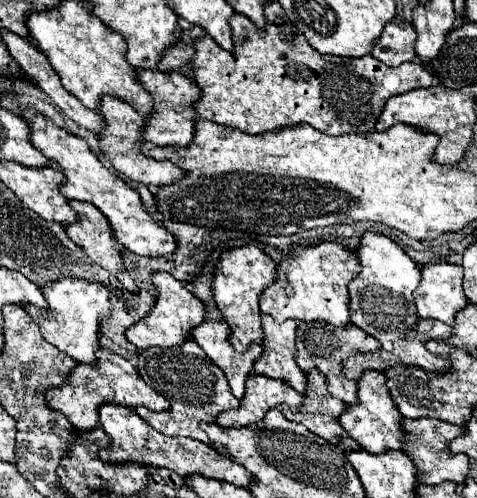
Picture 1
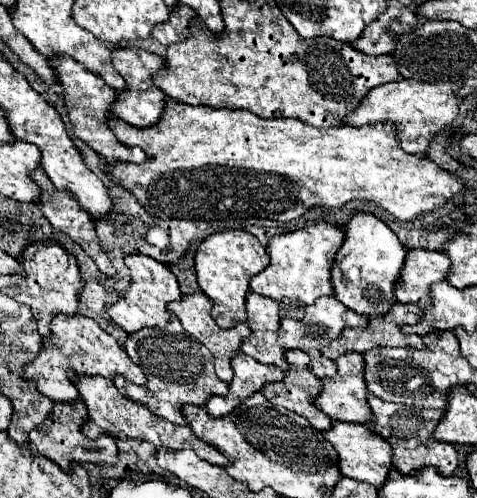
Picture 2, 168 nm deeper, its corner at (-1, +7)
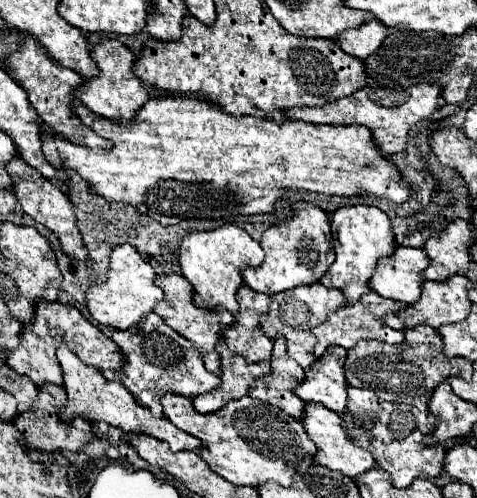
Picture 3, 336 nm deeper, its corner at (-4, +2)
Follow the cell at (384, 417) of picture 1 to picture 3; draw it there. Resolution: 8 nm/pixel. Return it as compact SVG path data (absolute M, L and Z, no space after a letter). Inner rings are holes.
M331 346L311 368L305 372L305 382L297 386L295 394L303 402L323 404L325 408L345 414L347 406L347 376L345 376L347 350L341 346Z

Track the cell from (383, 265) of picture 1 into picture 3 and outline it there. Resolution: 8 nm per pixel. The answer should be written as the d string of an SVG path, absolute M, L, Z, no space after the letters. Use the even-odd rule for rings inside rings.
M351 206L351 208L339 208L331 214L331 230L337 258L325 272L325 278L321 278L321 284L327 288L341 290L343 296L351 304L355 304L361 300L363 294L371 292L369 280L375 274L379 260L391 256L397 248L391 222L389 216L375 206Z

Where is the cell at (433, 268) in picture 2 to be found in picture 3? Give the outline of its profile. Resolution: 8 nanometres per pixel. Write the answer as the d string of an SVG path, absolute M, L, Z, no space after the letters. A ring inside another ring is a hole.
M399 246L393 256L383 258L373 274L369 286L385 298L415 304L421 298L423 276L421 272L429 266L429 256L425 250Z

